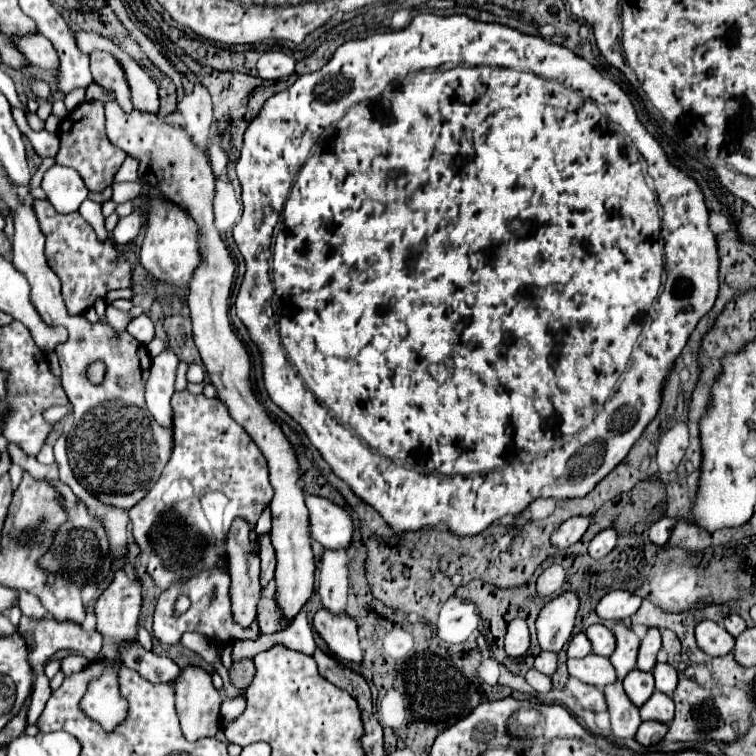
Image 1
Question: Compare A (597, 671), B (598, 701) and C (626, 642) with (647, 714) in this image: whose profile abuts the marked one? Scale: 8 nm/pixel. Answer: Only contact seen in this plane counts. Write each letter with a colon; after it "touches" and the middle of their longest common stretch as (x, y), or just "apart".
A: apart
B: apart
C: apart

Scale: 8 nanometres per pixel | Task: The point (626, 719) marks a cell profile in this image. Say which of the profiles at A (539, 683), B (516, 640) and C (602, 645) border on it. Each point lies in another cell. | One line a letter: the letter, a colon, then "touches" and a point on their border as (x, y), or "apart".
A: apart
B: apart
C: apart

